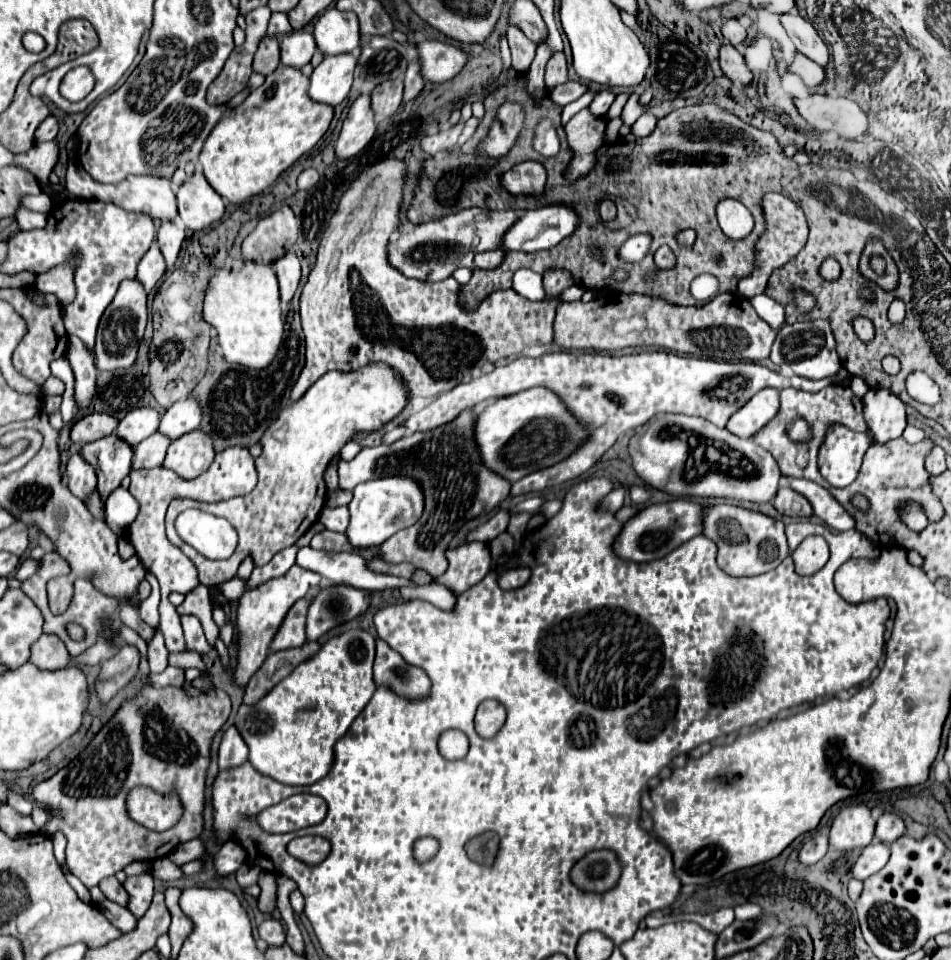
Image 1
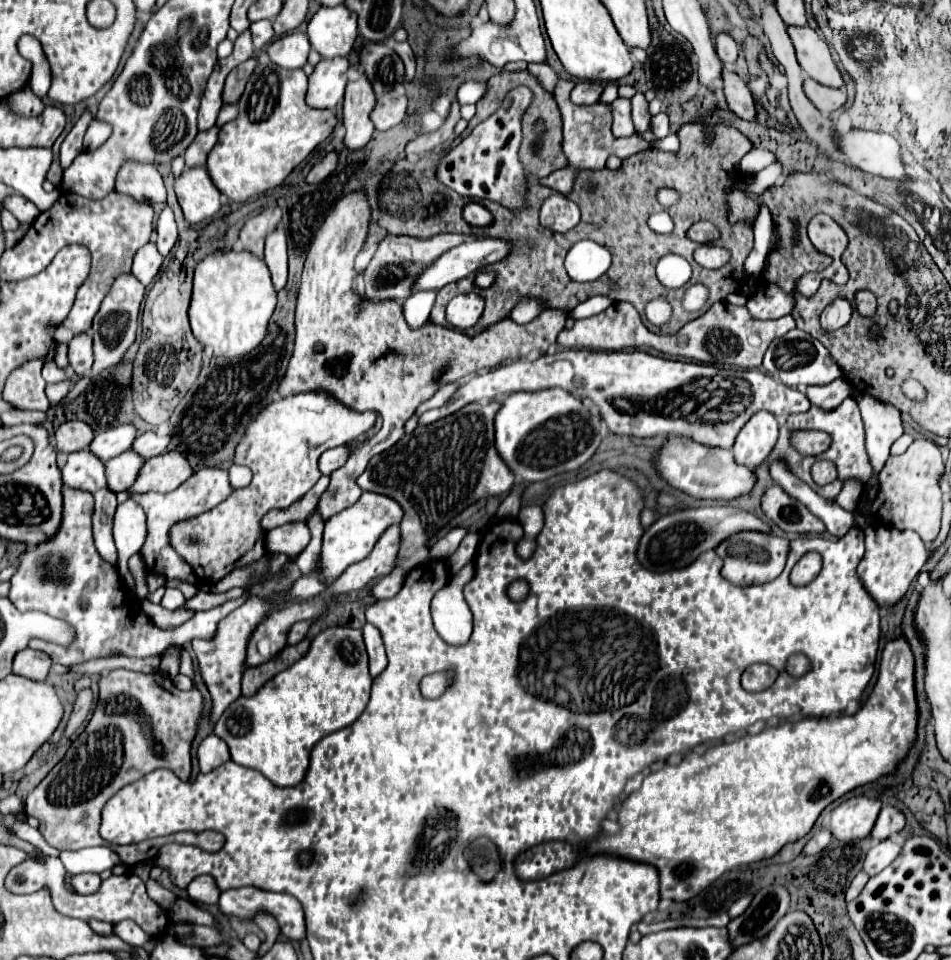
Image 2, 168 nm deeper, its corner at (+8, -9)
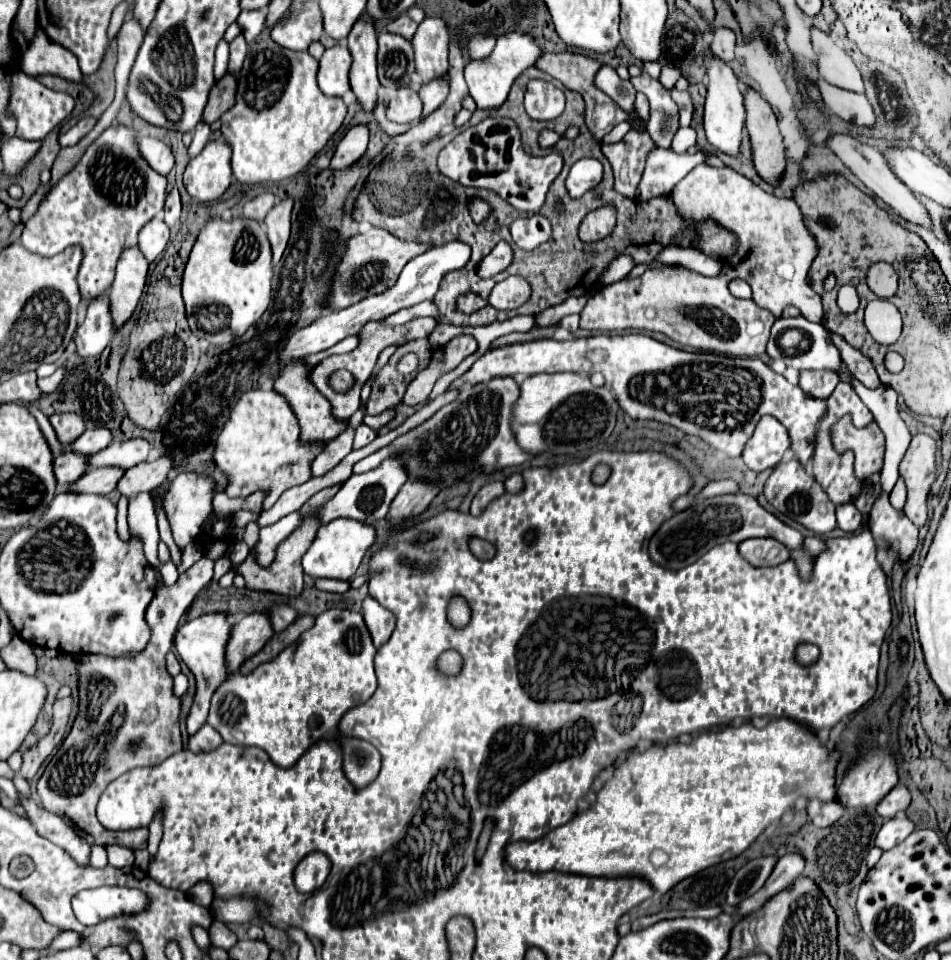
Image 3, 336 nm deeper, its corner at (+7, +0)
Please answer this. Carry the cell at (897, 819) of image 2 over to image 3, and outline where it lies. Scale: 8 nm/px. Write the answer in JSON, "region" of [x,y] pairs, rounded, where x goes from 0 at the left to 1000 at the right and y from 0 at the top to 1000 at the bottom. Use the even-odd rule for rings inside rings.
{"region":[[[940,819],[940,823],[936,823],[930,833],[921,840],[921,846],[927,850],[927,852],[942,852],[946,848],[953,846],[953,842],[957,840],[957,825],[953,819]]]}

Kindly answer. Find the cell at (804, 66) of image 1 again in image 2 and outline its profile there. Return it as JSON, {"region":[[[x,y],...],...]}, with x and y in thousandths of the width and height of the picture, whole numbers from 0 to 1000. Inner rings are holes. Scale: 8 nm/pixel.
{"region":[[[846,82],[846,95],[849,95],[849,101],[853,103],[853,107],[865,120],[874,120],[876,116],[880,116],[882,111],[886,111],[891,107],[889,93],[872,93],[855,82]]]}

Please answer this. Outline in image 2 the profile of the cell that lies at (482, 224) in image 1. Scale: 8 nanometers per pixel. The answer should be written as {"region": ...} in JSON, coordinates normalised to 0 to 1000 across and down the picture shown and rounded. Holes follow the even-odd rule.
{"region":[[[466,243],[466,245],[457,245],[453,249],[436,249],[436,247],[428,247],[428,245],[407,245],[390,274],[384,280],[384,309],[386,311],[396,311],[396,314],[407,314],[407,311],[422,311],[428,309],[428,299],[432,299],[432,291],[436,291],[436,286],[441,286],[441,282],[445,282],[445,278],[449,278],[449,274],[453,274],[453,270],[460,270],[462,266],[466,266],[466,261],[472,261],[474,257],[491,251],[493,245],[474,245],[474,243]]]}

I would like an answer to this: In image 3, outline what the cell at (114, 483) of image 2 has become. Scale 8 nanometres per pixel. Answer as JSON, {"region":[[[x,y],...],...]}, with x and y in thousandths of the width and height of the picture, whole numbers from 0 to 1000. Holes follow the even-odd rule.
{"region":[[[107,485],[101,490],[93,490],[93,494],[80,500],[74,510],[88,515],[116,515],[118,510],[122,510],[128,496],[130,490],[126,490],[124,485]]]}

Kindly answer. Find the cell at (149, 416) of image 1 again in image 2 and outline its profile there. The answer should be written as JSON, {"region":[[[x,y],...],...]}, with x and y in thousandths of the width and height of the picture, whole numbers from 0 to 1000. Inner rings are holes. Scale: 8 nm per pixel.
{"region":[[[140,443],[119,445],[108,451],[102,451],[94,464],[94,470],[106,480],[113,480],[113,478],[119,478],[121,474],[131,472],[142,459],[142,455],[144,455],[144,447]]]}

